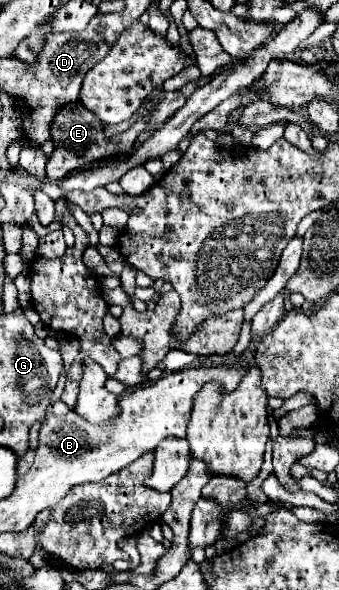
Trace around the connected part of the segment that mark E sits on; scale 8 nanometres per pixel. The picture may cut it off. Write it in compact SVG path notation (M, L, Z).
M74 101L66 107L62 107L52 125L50 125L50 139L54 143L54 151L48 155L48 163L46 163L46 177L48 179L62 179L66 173L74 171L74 169L82 169L86 167L88 163L94 163L98 159L106 159L106 157L116 157L120 153L126 153L130 149L134 149L134 143L136 139L146 131L146 125L152 117L154 109L150 109L148 113L140 115L136 113L134 117L134 125L130 125L130 129L122 131L122 133L116 133L114 137L106 137L106 131L104 131L104 123L98 121L94 117L94 113L90 113L82 101Z

